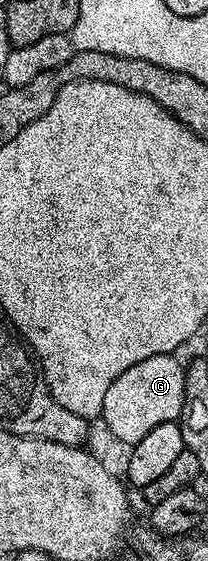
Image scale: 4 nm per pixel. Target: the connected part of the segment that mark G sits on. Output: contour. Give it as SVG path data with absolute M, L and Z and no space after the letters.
M174 354L145 357L145 361L137 361L133 369L125 369L113 385L109 385L109 393L105 393L105 405L101 423L115 439L126 445L134 445L145 437L145 433L153 433L157 425L165 425L178 420L183 412L183 403L187 399L185 393L185 367L175 360Z

